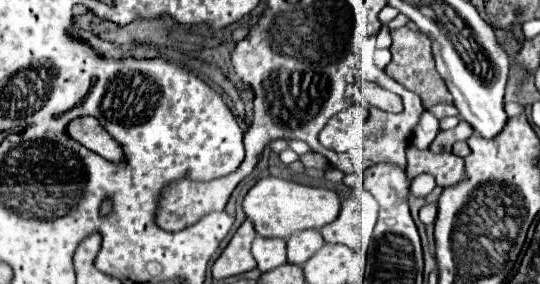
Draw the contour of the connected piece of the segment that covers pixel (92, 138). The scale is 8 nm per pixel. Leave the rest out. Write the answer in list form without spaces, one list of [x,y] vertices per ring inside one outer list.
[[[90,116],[74,118],[68,124],[68,134],[76,142],[80,142],[88,150],[100,154],[106,160],[112,160],[112,162],[122,160],[122,148],[118,148],[116,140],[98,124],[96,118],[90,118]]]

